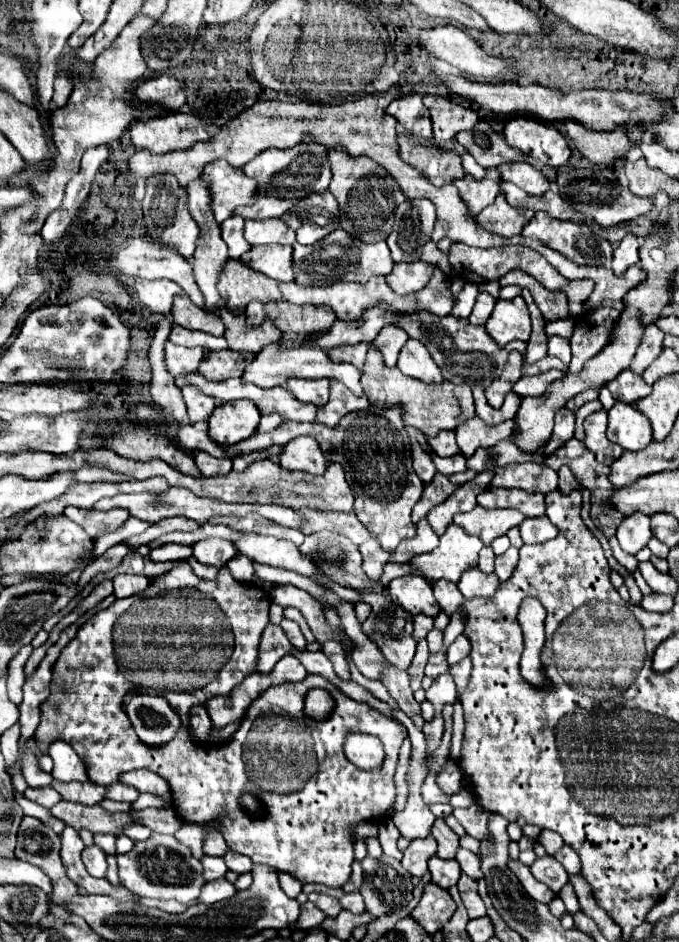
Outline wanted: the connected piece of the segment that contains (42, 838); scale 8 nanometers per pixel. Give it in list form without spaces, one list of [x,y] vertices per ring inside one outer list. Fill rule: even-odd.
[[[23,817],[21,821],[21,829],[19,829],[19,835],[17,835],[17,847],[15,847],[15,857],[21,859],[21,861],[27,861],[35,867],[39,867],[47,877],[51,877],[51,883],[53,883],[53,891],[51,891],[51,915],[57,917],[57,919],[69,919],[71,913],[65,909],[65,901],[67,899],[73,899],[77,895],[81,895],[81,889],[69,881],[69,877],[65,875],[65,867],[61,865],[61,857],[59,857],[59,849],[61,849],[61,843],[59,843],[59,835],[53,833],[49,827],[45,827],[39,819],[35,817]]]

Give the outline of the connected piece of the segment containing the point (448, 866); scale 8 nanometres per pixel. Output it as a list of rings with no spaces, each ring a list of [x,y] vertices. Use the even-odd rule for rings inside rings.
[[[437,855],[429,859],[429,871],[431,871],[433,883],[439,885],[441,889],[449,889],[449,887],[457,885],[459,875],[461,875],[461,869],[459,869],[457,861],[445,861]]]

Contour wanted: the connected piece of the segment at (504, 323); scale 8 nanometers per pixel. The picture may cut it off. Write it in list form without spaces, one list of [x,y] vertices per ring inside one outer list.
[[[513,297],[509,301],[497,301],[485,327],[487,327],[487,333],[501,347],[515,339],[529,341],[531,321],[529,321],[529,311],[527,311],[523,297]]]

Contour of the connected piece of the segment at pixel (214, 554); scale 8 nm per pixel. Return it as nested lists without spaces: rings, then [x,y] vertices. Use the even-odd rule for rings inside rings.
[[[203,539],[193,545],[193,557],[203,565],[225,565],[231,557],[237,555],[233,543],[227,539]]]

